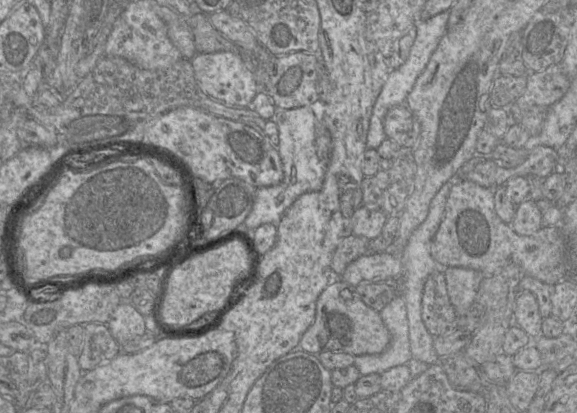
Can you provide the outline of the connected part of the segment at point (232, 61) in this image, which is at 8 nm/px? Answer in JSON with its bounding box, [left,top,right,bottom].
[191,51,258,107]

